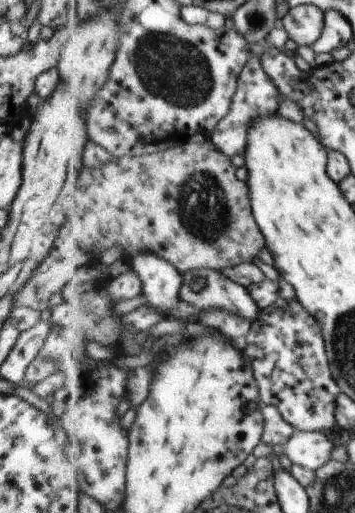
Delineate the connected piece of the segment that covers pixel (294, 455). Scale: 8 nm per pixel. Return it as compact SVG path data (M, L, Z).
M296 429L288 441L285 452L292 463L316 472L332 460L334 449L332 440L321 431Z

